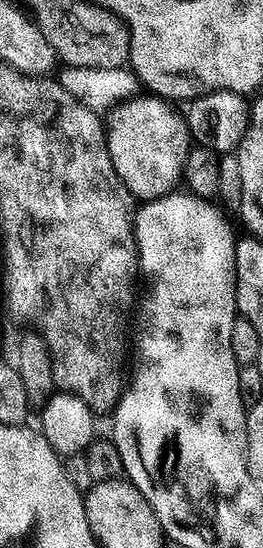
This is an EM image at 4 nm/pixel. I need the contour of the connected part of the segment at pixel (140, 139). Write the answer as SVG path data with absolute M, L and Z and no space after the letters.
M137 94L130 100L123 100L106 116L106 131L108 134L108 153L114 170L118 170L118 178L130 190L133 198L140 202L156 200L167 196L181 183L184 175L184 163L188 157L190 137L188 121L183 115L175 112L173 105L167 100L161 100L151 94Z

